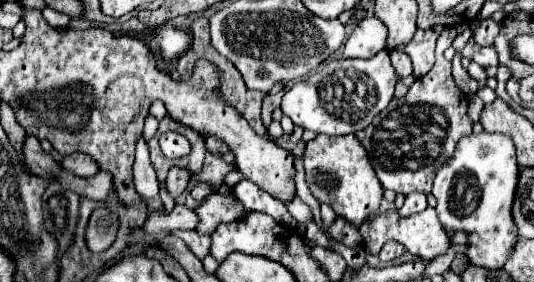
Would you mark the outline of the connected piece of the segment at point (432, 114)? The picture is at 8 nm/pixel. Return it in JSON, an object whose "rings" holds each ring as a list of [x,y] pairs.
{"rings":[[[455,26],[445,28],[437,40],[437,60],[431,72],[417,78],[405,98],[393,98],[389,106],[375,116],[369,128],[355,134],[357,140],[365,146],[377,178],[385,190],[393,190],[397,194],[429,194],[435,172],[453,156],[459,138],[471,134],[473,122],[467,118],[467,98],[455,86],[451,76],[451,62],[447,62],[443,56],[445,48],[451,46],[455,36]]]}

